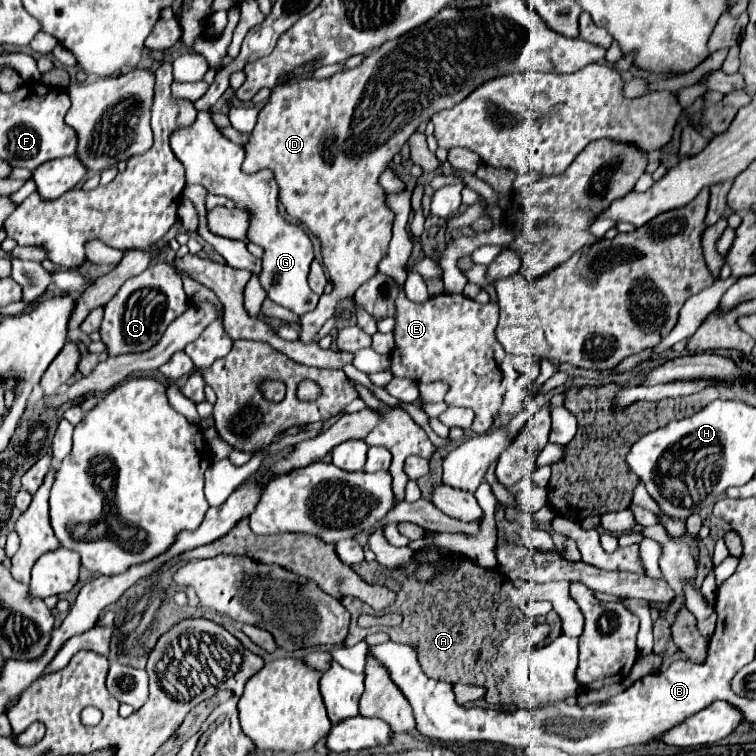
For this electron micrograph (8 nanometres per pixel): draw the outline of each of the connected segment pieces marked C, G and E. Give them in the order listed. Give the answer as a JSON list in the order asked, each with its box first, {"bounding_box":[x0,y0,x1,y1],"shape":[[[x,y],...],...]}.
[{"bounding_box":[100,270,188,356],"shape":[[[144,270],[142,274],[124,282],[118,296],[104,306],[104,318],[100,324],[102,342],[110,356],[136,354],[150,350],[164,334],[164,328],[188,310],[188,296],[182,288],[182,278],[174,270]]]},{"bounding_box":[170,112,318,316],"shape":[[[200,112],[196,122],[188,130],[178,130],[170,140],[170,146],[176,158],[186,168],[186,184],[200,184],[210,194],[226,196],[230,202],[234,202],[234,208],[248,212],[250,228],[246,236],[248,236],[248,242],[264,250],[260,284],[266,290],[268,298],[292,310],[298,316],[312,312],[318,304],[318,296],[310,290],[306,282],[310,264],[314,260],[312,242],[302,228],[292,226],[282,216],[278,216],[278,208],[276,208],[278,188],[276,188],[274,176],[268,174],[268,170],[260,170],[256,174],[244,174],[240,168],[246,156],[244,148],[238,144],[232,144],[218,132],[216,124],[210,118],[210,112]]]},{"bounding_box":[392,294,506,434],"shape":[[[398,294],[394,320],[392,332],[396,346],[392,350],[392,372],[414,382],[446,382],[450,390],[444,402],[474,410],[470,430],[474,434],[486,434],[506,392],[500,372],[504,350],[494,338],[498,306],[494,302],[482,306],[462,294],[440,294],[416,304],[404,294]]]}]

